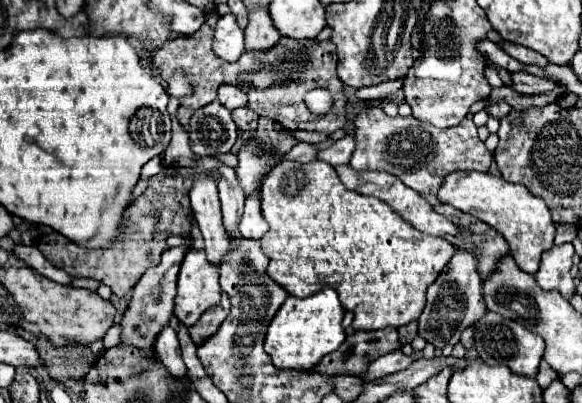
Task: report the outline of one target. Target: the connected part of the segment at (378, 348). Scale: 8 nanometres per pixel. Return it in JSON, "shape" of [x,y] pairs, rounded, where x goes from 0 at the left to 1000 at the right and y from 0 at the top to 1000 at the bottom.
{"shape":[[[615,821],[581,861],[581,871],[567,876],[550,906],[540,911],[540,921],[564,926],[564,931],[622,931],[636,896],[643,896],[649,881],[663,881],[670,871],[680,871],[687,861],[684,851],[684,821]]]}

